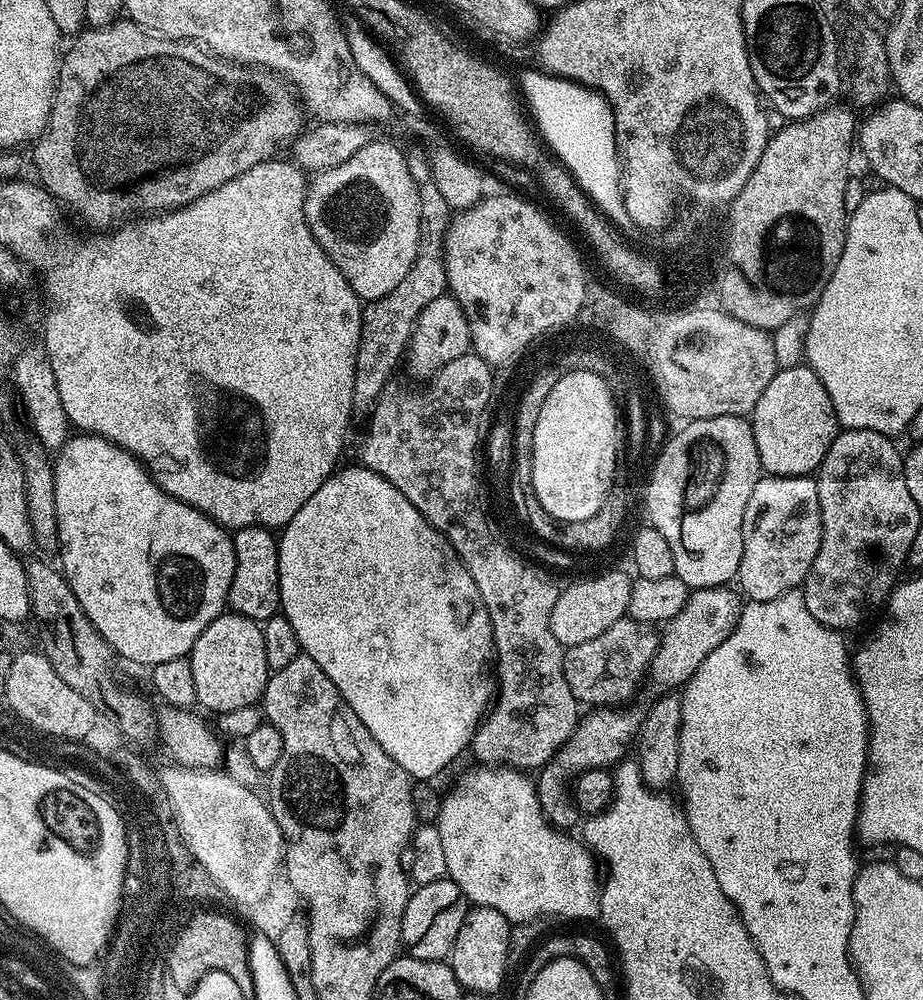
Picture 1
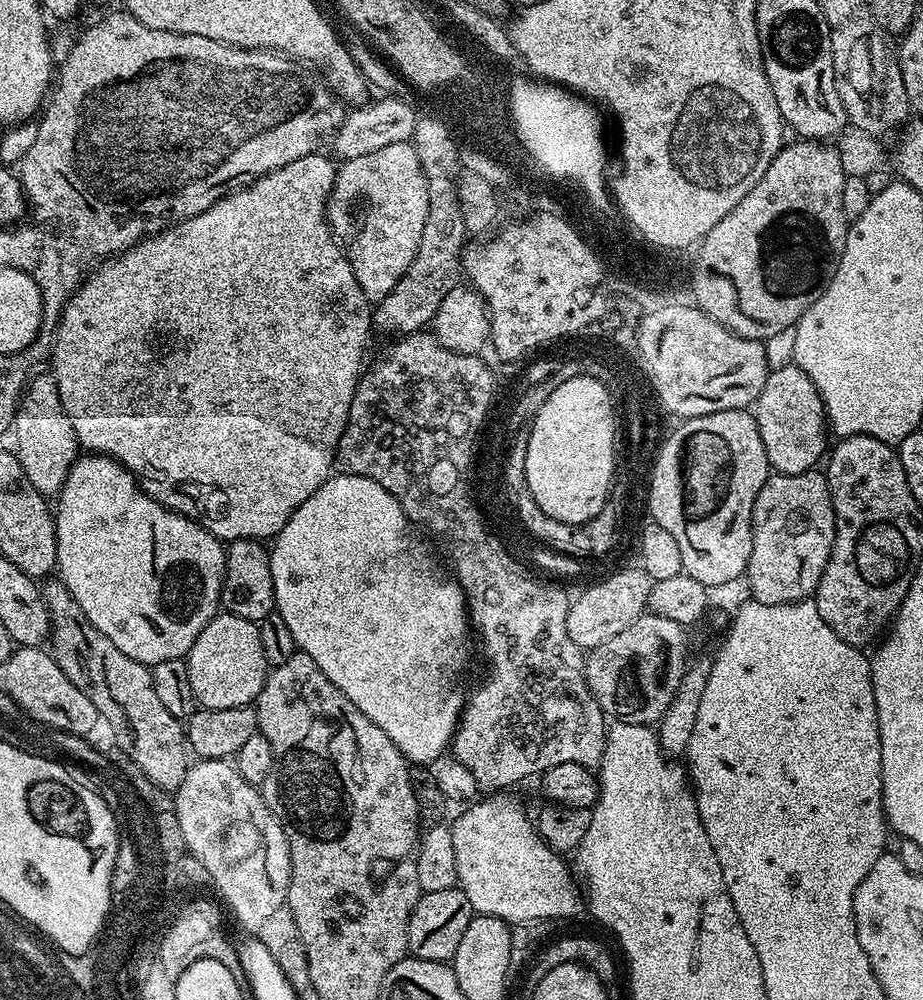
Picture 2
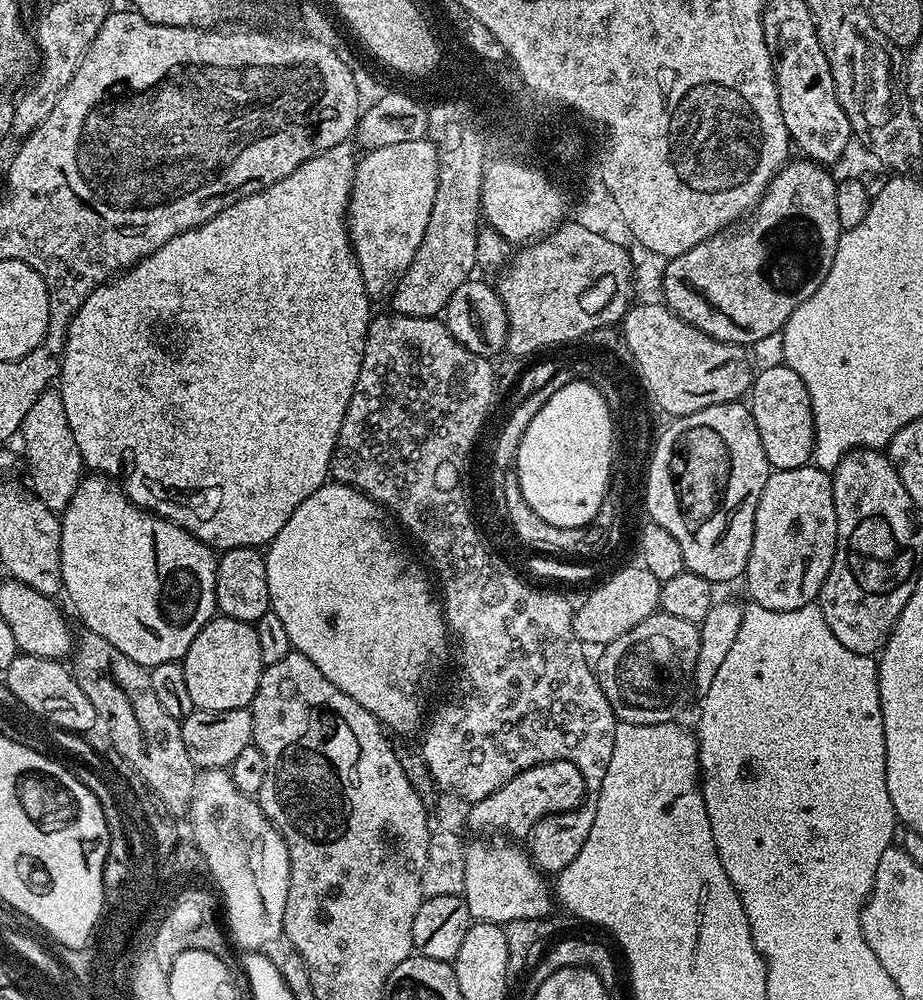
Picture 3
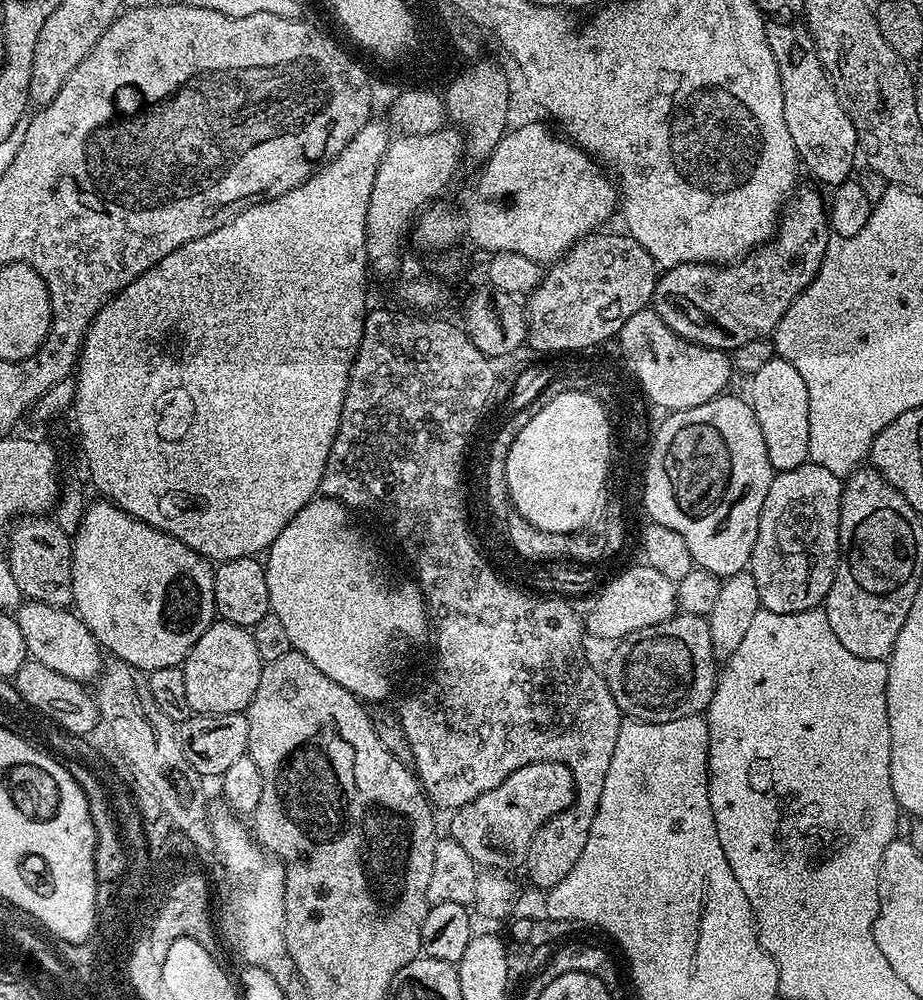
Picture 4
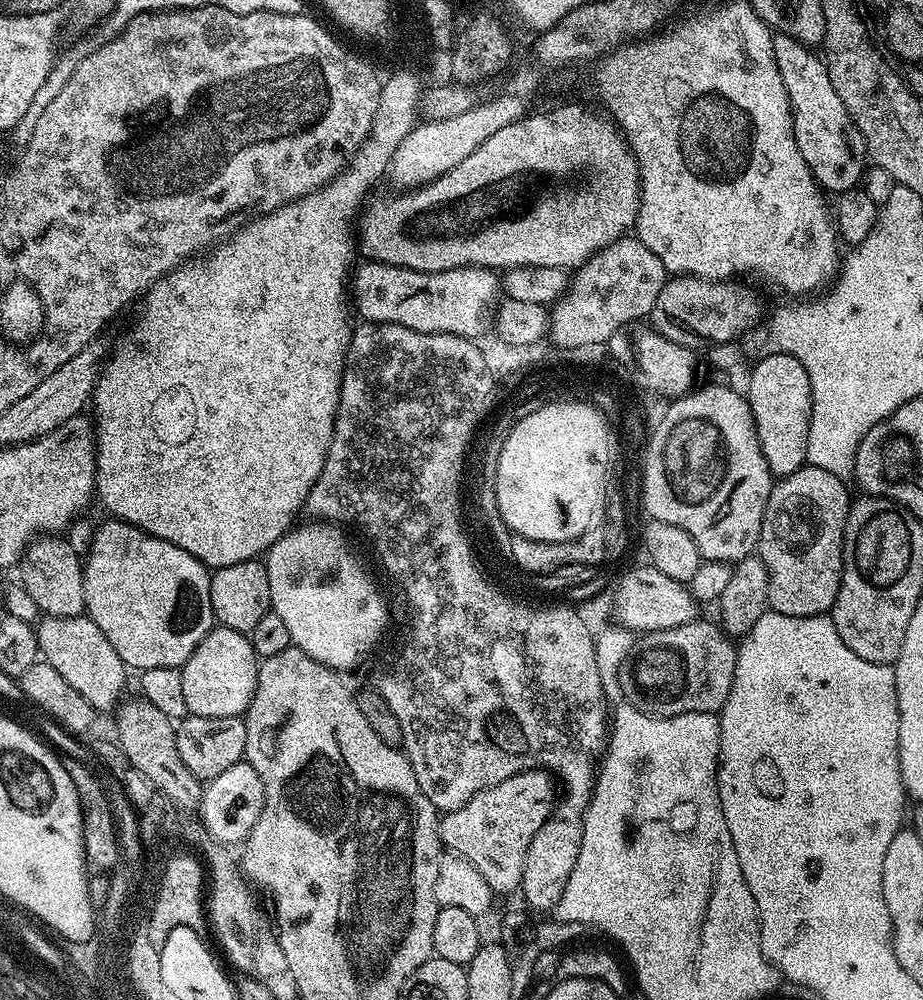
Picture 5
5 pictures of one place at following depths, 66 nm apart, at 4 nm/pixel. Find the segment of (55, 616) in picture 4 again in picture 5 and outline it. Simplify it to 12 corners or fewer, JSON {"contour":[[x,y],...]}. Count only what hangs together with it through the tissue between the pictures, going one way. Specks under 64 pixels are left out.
{"contour":[[88,615],[35,625],[43,663],[92,708],[121,699],[126,665]]}

